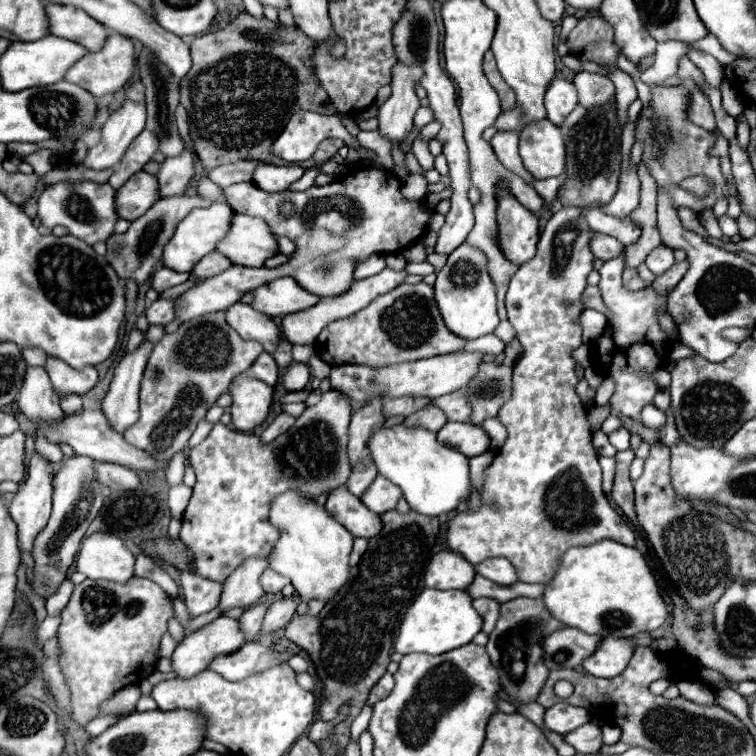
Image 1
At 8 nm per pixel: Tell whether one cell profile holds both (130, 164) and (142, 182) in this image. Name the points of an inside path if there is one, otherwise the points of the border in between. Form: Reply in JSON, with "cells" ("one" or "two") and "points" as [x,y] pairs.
{"cells":"two","points":[[116,190],[120,189],[132,175],[143,170]]}

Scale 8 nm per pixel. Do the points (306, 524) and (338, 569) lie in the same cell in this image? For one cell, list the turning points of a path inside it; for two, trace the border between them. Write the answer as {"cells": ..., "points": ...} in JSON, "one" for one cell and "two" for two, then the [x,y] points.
{"cells":"one","points":[[322,547]]}

